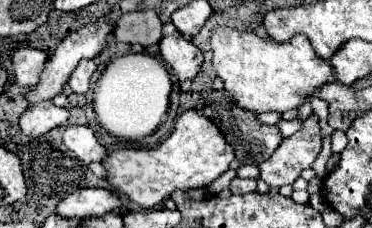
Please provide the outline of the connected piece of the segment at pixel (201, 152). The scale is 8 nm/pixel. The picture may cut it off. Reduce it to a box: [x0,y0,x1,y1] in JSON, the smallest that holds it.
[102,109,234,207]

